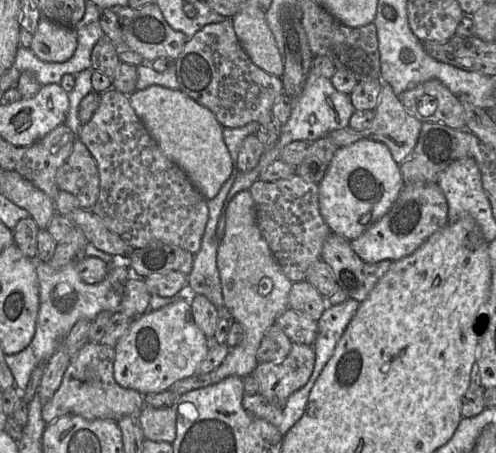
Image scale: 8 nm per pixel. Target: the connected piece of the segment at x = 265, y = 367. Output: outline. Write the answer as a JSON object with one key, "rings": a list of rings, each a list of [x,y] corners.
{"rings":[[[293,343],[289,355],[282,362],[259,363],[252,374],[259,383],[258,394],[273,405],[284,405],[290,395],[307,384],[313,373],[315,359],[313,345]]]}

